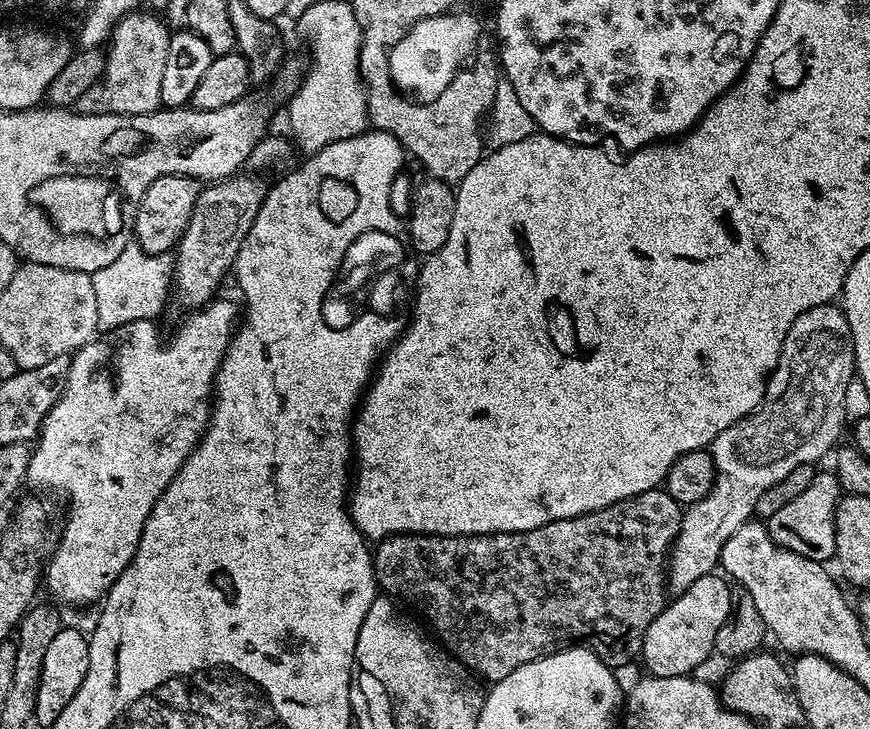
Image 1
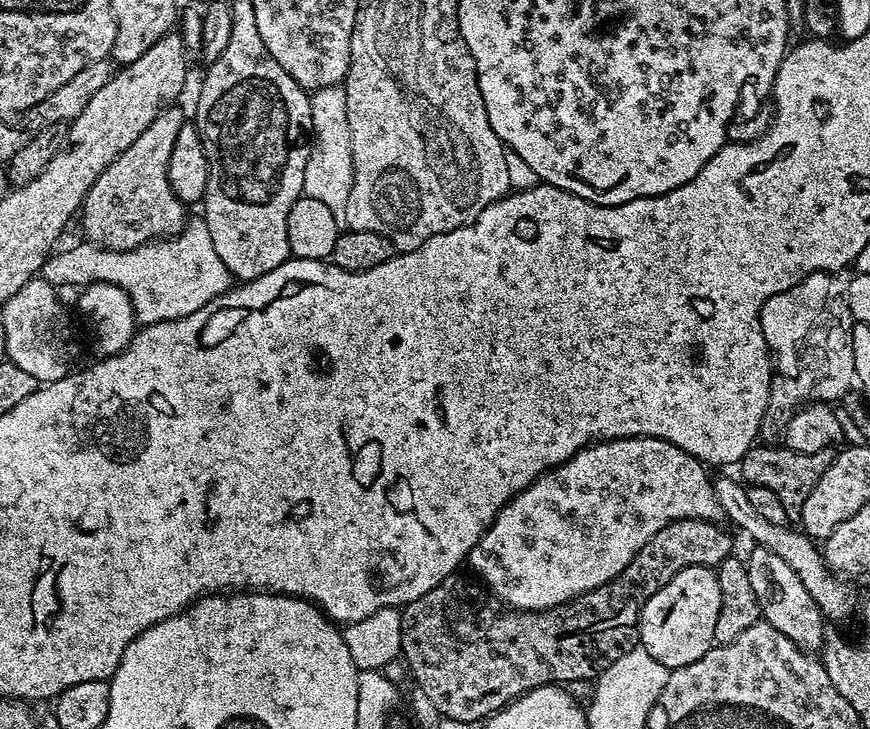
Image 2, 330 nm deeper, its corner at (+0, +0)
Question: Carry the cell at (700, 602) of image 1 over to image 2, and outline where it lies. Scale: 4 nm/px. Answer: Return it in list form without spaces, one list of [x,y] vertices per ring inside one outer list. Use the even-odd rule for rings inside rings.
[[[690,566],[674,574],[658,594],[644,603],[638,625],[639,643],[670,670],[698,662],[716,644],[714,625],[718,622],[718,606],[722,606],[722,590],[718,590],[715,571]]]

